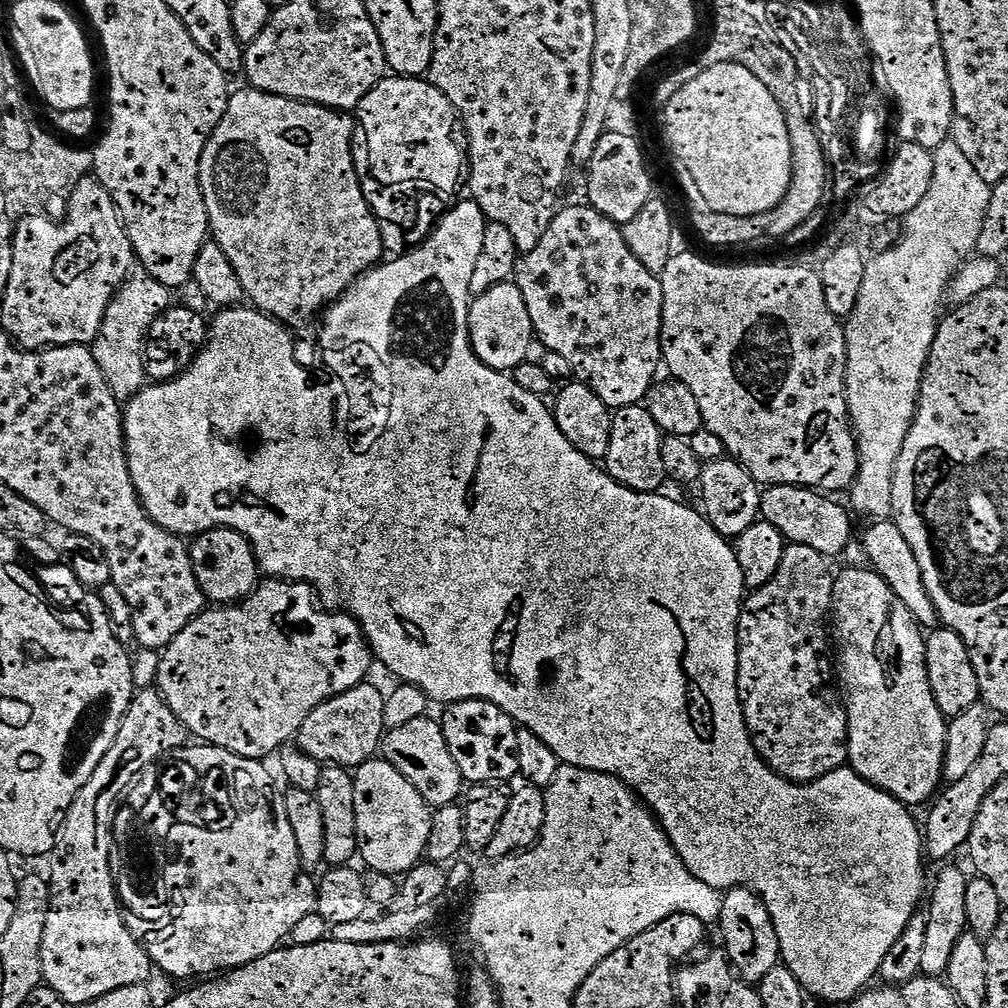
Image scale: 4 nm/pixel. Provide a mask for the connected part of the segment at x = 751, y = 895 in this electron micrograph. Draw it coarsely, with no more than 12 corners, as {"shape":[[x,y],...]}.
{"shape":[[747,886],[723,893],[723,955],[746,984],[781,963],[778,938]]}

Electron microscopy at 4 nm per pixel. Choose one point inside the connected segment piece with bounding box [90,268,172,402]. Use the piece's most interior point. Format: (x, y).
(118, 350)

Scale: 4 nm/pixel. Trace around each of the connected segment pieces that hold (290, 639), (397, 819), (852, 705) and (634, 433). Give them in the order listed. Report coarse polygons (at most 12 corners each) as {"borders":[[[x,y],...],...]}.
{"borders":[[[268,578],[159,653],[197,741],[279,753],[365,683],[364,631]],[[383,758],[355,769],[364,868],[425,859],[433,809]],[[871,567],[833,579],[847,763],[906,806],[942,782],[921,629]],[[644,406],[612,412],[602,461],[635,492],[666,484],[662,433]]]}

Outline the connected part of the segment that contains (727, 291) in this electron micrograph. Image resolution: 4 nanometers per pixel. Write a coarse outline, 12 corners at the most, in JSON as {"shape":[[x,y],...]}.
{"shape":[[674,254],[660,354],[761,486],[856,477],[819,271]]}

